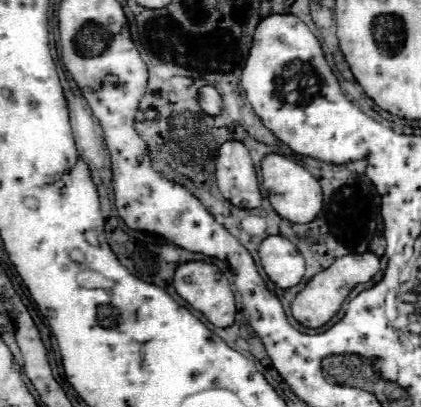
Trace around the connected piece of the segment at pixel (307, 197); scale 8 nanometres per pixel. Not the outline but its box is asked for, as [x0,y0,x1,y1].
[262,153,322,223]

